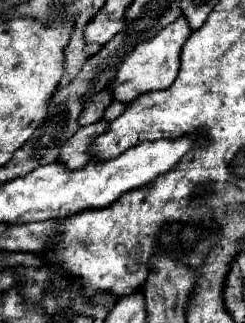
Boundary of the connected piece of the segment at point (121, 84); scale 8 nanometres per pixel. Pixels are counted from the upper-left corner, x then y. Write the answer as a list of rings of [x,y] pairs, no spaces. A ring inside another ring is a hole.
[[[178,18],[174,24],[170,24],[170,28],[164,28],[154,40],[142,42],[132,52],[128,52],[120,60],[120,64],[116,68],[116,74],[114,74],[114,78],[108,84],[110,94],[112,94],[112,100],[118,100],[118,102],[126,102],[128,104],[138,94],[146,94],[146,92],[168,88],[176,80],[176,76],[178,76],[180,52],[182,52],[182,46],[184,46],[184,42],[188,40],[190,34],[192,32],[190,32],[186,20]]]

